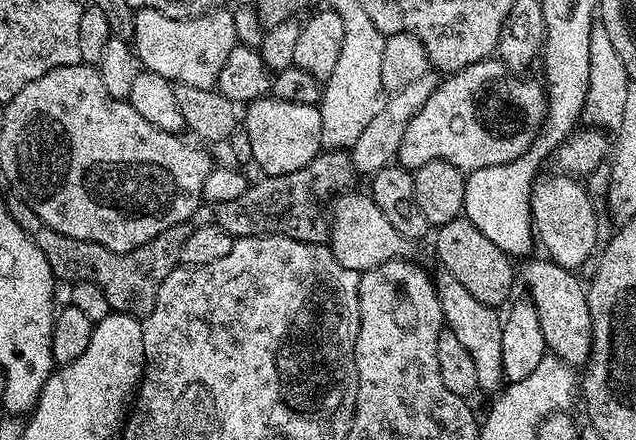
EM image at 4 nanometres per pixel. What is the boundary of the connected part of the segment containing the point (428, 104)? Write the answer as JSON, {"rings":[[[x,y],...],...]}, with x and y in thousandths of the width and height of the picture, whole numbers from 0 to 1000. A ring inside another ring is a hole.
{"rings":[[[774,127],[698,177],[681,218],[662,236],[656,264],[643,273],[643,291],[631,309],[626,375],[651,391],[675,364],[706,364],[706,373],[739,391],[775,373],[800,373],[841,327],[860,266],[860,209],[846,175],[827,186]]]}

